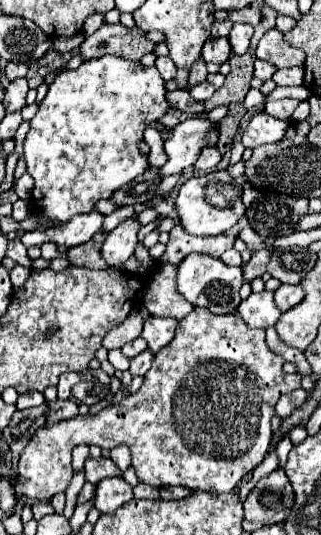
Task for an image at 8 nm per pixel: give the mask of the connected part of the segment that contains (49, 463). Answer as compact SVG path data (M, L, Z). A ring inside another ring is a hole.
M195 307L179 321L173 341L155 353L153 365L145 373L145 381L137 393L105 407L99 415L77 415L77 419L37 429L19 459L17 485L25 497L47 501L67 489L71 451L75 445L87 443L113 449L129 443L133 455L131 465L139 481L153 487L181 485L209 493L229 493L265 459L273 437L271 417L275 415L279 397L301 387L301 375L285 373L283 363L283 357L267 347L265 329L249 327L237 313L223 317Z

